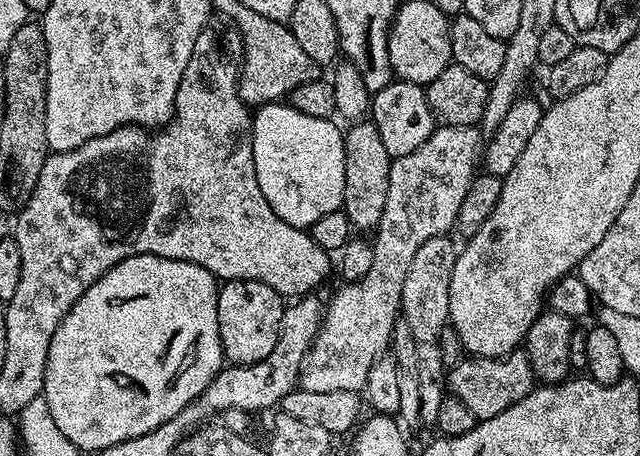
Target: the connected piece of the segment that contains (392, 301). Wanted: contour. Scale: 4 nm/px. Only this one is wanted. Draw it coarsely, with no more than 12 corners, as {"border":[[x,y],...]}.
{"border":[[479,126],[392,160],[374,265],[324,308],[299,390],[363,392],[414,253],[448,235]]}

